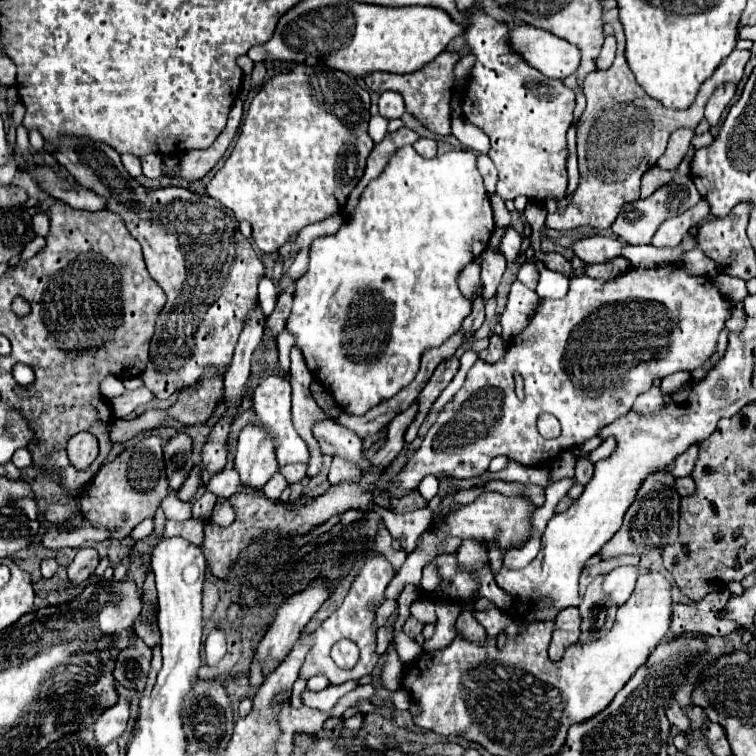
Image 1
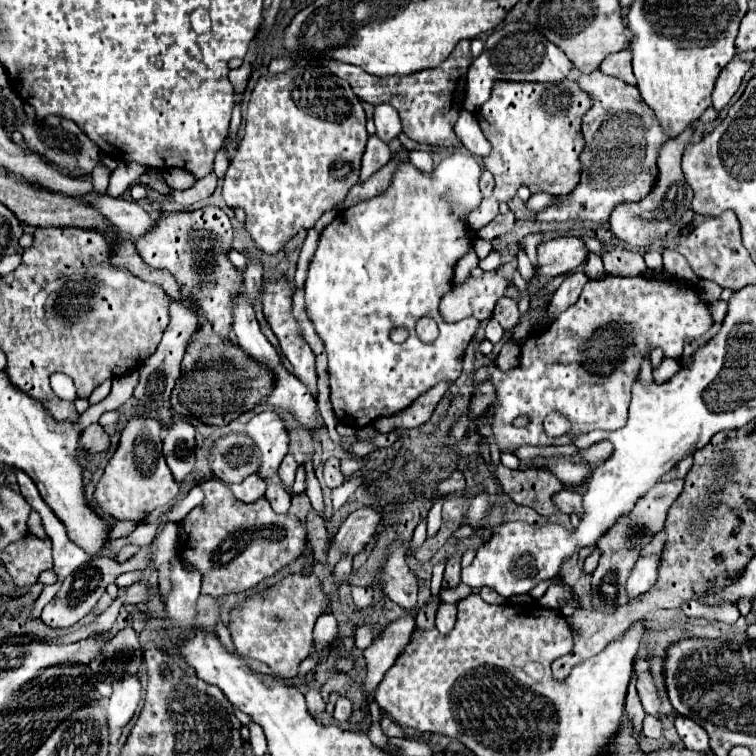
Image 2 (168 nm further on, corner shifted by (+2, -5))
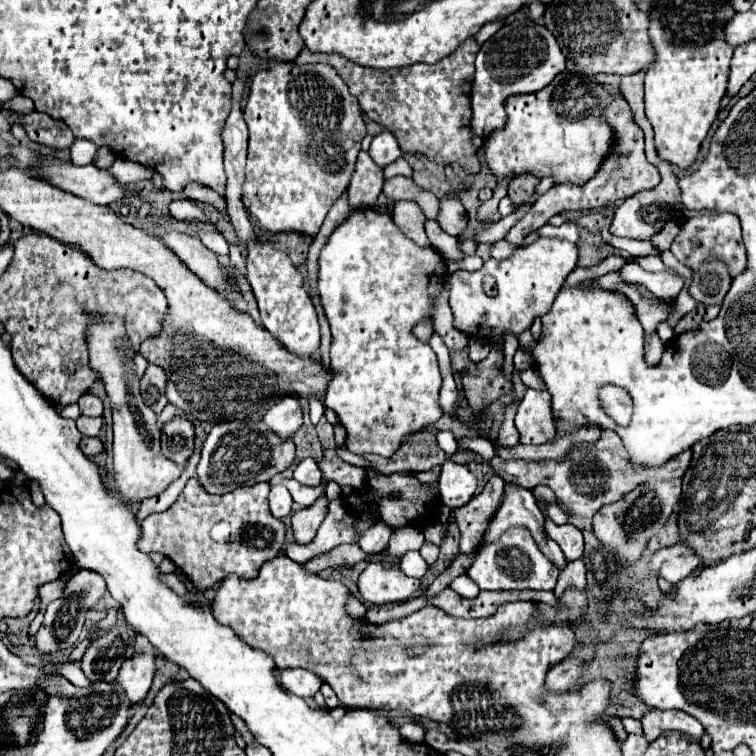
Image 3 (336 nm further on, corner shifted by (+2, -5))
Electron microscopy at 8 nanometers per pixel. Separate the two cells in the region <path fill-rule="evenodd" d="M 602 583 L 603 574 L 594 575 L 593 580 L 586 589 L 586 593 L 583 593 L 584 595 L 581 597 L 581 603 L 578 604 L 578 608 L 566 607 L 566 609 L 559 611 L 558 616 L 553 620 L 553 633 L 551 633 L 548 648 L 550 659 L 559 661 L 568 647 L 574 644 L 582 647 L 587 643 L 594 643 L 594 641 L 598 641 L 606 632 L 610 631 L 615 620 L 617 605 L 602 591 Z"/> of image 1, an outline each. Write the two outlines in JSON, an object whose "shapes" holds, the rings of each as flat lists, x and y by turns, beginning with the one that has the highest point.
{"shapes":[[[603,574,594,575,578,604,581,618,579,639,575,643,578,647,598,641,613,626,617,605,602,591,602,583]],[[576,607,561,609,553,620,553,633,549,642,549,656,554,661,559,661,565,650,579,639,580,612]]]}

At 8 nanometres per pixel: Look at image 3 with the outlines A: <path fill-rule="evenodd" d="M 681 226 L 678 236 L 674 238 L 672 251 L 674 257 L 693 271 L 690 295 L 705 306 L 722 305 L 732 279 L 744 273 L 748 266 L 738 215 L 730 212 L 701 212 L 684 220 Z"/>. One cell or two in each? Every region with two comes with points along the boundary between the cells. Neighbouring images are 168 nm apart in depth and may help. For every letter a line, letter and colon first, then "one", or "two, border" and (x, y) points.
A: two, border (693, 271), (698, 270), (709, 259), (715, 258), (723, 265), (731, 279)

